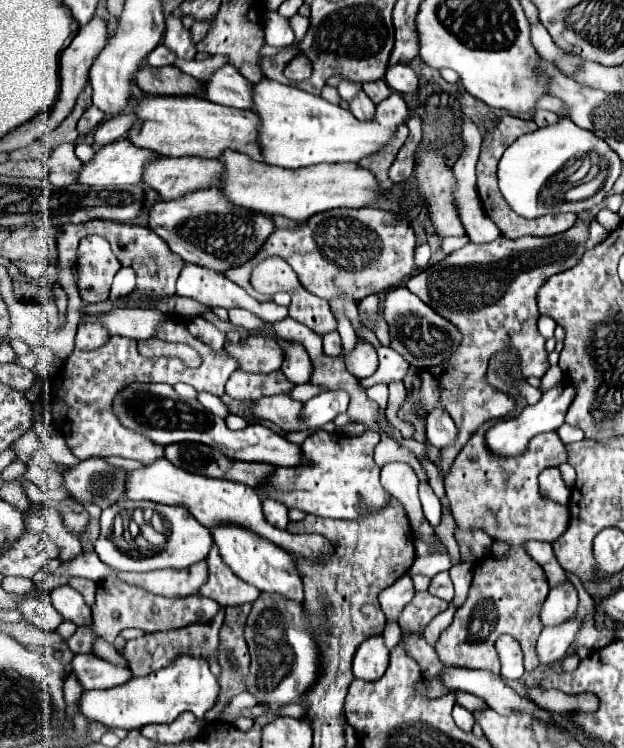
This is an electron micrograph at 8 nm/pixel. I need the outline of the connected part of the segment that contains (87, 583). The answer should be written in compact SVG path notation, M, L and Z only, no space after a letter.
M70 579L68 585L74 587L78 593L82 593L82 597L84 597L88 607L94 605L94 591L96 591L96 583L94 581L90 581L90 579Z

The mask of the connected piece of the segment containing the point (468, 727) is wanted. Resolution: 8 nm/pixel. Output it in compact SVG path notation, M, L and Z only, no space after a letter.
M456 705L456 707L454 707L454 711L452 711L452 715L454 715L454 721L456 721L456 725L458 725L462 731L472 731L474 717L472 717L472 713L470 713L470 711L466 711L464 707Z

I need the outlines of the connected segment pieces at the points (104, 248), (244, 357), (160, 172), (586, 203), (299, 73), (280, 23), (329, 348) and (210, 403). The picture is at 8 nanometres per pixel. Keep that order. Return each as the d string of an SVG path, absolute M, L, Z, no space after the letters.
M88 235L78 245L76 255L76 287L84 303L106 301L110 285L120 269L108 241L98 235Z
M248 337L240 345L230 345L226 339L224 349L238 361L238 369L246 373L272 373L282 365L282 349L268 337Z
M158 157L144 171L144 183L164 199L178 199L190 191L220 183L222 163L202 157Z
M568 117L560 119L558 123L554 123L550 127L542 127L534 133L526 133L526 135L518 137L504 151L504 155L498 163L498 185L500 185L500 191L506 199L506 203L512 207L512 211L516 211L518 215L522 215L526 219L536 219L542 215L556 215L556 213L564 213L564 211L580 213L580 211L592 209L594 205L598 205L604 199L606 191L600 189L590 199L568 203L562 199L568 179L560 177L560 173L564 171L564 167L570 159L580 159L580 157L588 155L590 151L594 151L596 143L598 143L596 135L592 135L586 129L580 129Z
M298 55L298 57L294 57L288 65L286 65L286 77L290 79L290 81L304 81L304 79L308 79L312 75L312 63L310 63L310 59L306 57L306 55Z
M270 11L266 15L266 43L274 47L286 47L294 43L294 31L286 17L278 15L278 11Z
M337 331L330 332L323 336L323 351L329 356L338 356L342 353L340 335Z
M198 393L198 401L210 411L210 413L214 413L214 415L218 415L218 417L222 417L222 419L226 419L228 417L228 407L222 403L222 399L218 399L218 397L214 397L214 395L208 395L208 393Z

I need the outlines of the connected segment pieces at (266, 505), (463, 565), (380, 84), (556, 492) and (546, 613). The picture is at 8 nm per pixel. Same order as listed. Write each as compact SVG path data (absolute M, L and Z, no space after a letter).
M266 499L262 503L264 509L264 517L270 525L278 527L278 529L286 529L288 525L288 507L284 503L274 503L274 499Z
M461 561L449 570L455 590L452 603L454 603L454 607L458 607L458 609L464 605L464 601L466 601L466 597L468 597L468 589L470 589L470 583L472 583L473 579L473 567L473 563Z
M378 79L378 81L372 81L372 83L364 83L362 89L364 89L364 93L366 93L374 103L384 101L384 99L390 97L390 93L392 93L392 89L388 87L388 83L386 83L384 79Z
M550 467L546 471L542 471L542 475L538 477L540 481L540 493L556 503L566 505L568 503L568 487L562 481L562 473L558 467Z
M566 579L566 583L562 583L562 587L550 589L548 599L544 601L544 607L542 607L544 627L554 627L554 625L564 623L570 617L574 617L576 605L578 605L578 591L572 585L572 581Z

